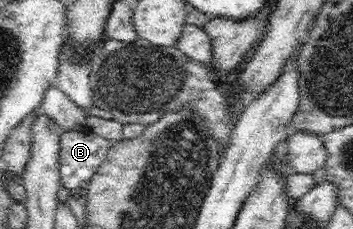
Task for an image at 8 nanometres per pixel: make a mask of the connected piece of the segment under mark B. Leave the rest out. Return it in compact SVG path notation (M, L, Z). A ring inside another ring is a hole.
M87 126L79 131L61 131L59 184L69 190L86 190L114 144L115 142L93 133Z

